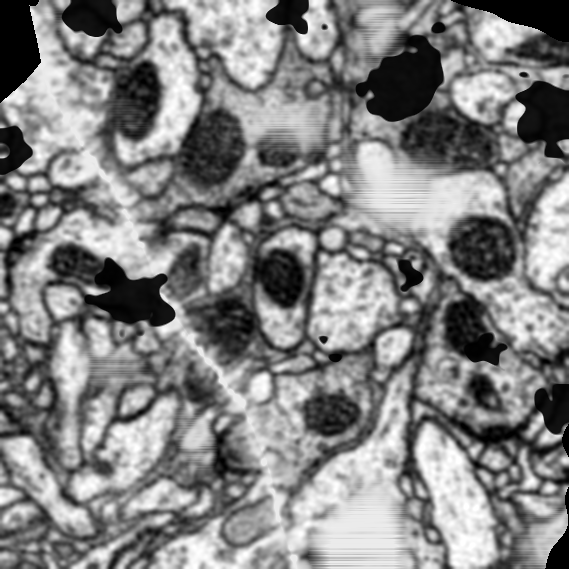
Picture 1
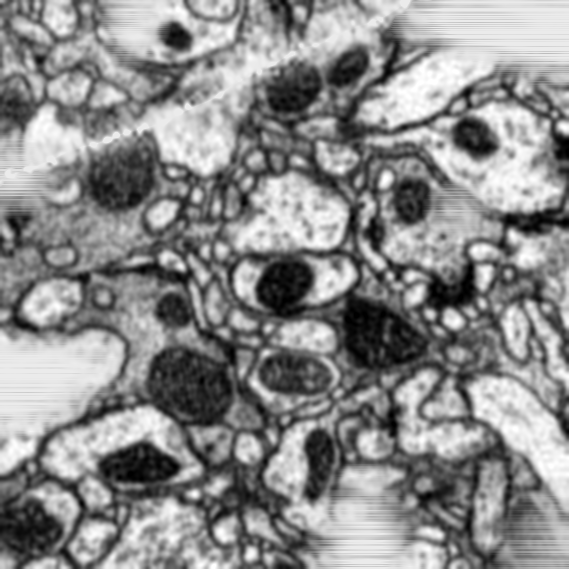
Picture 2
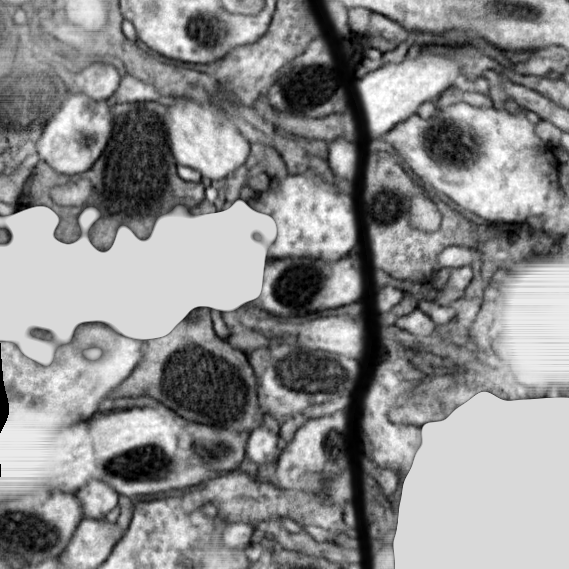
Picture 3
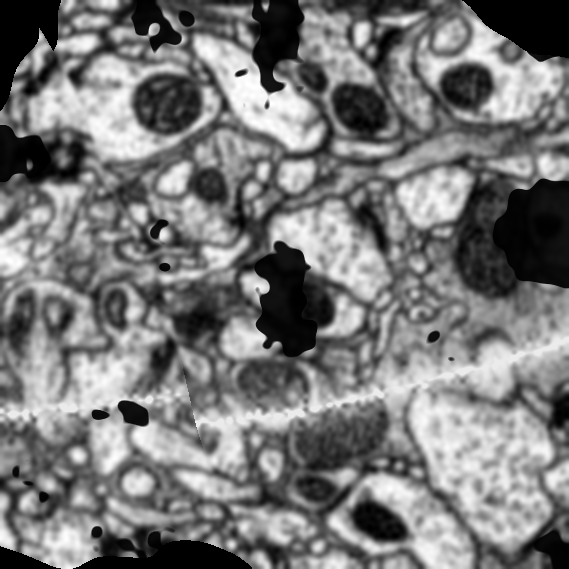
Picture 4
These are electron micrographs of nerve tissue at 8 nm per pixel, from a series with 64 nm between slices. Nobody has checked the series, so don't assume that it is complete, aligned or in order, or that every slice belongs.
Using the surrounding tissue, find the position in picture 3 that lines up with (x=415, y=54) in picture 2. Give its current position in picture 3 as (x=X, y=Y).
(x=383, y=60)

